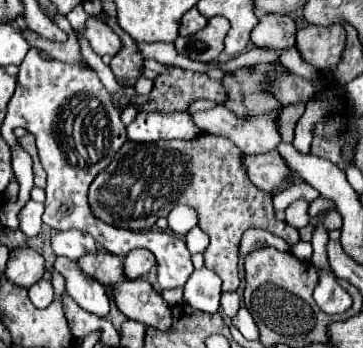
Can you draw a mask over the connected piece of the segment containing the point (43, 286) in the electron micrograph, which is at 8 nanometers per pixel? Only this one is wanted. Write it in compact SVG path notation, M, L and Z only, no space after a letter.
M48 278L38 280L38 282L28 290L28 294L30 294L30 300L32 300L32 304L34 304L36 308L46 308L46 306L50 306L50 302L54 300L54 290L52 290L52 284L50 284Z

